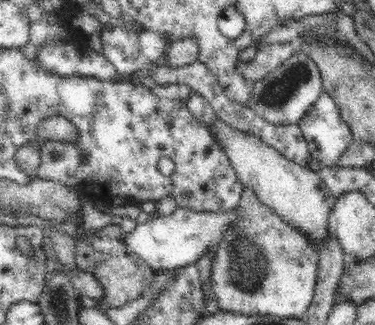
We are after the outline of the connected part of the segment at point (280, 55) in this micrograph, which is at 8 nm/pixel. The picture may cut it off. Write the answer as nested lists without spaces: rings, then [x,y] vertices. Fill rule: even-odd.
[[[291,43],[265,44],[258,49],[253,60],[245,62],[239,59],[236,62],[236,71],[251,82],[261,80],[296,51]]]

